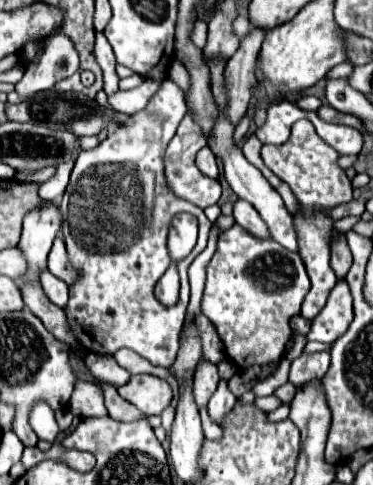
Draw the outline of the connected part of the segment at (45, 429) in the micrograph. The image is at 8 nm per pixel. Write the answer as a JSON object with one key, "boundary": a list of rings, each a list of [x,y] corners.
{"boundary":[[[36,401],[34,403],[34,409],[30,409],[30,415],[28,415],[28,421],[30,421],[30,427],[34,429],[34,433],[40,437],[40,439],[46,439],[46,441],[54,441],[56,435],[60,433],[58,425],[56,425],[56,419],[54,419],[54,411],[50,409],[50,405],[46,405],[44,401]]]}

